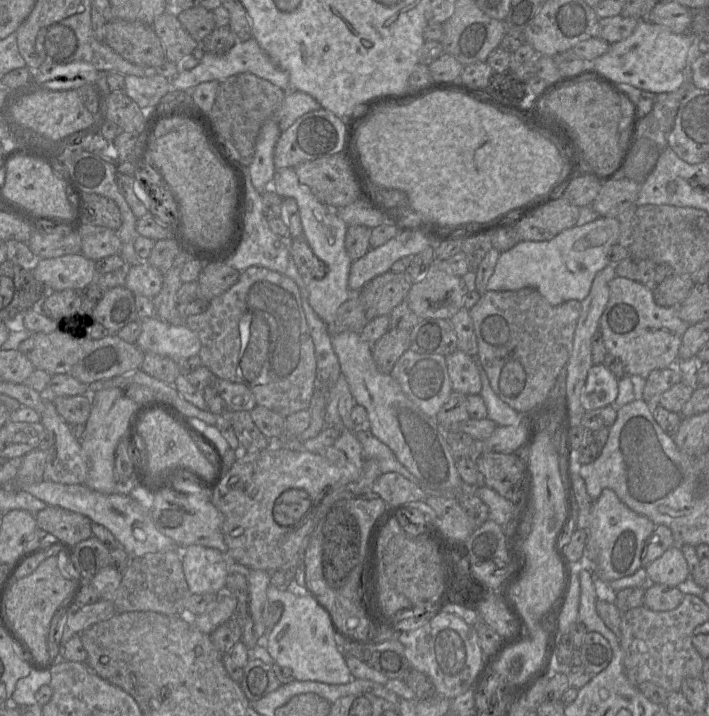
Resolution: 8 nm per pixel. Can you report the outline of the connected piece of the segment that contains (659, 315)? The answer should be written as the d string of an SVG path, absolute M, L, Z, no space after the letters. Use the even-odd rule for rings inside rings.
M620 276L610 281L609 289L609 301L599 323L599 331L607 353L620 358L625 366L626 374L637 377L637 381L644 381L654 370L675 366L682 338L689 327L679 317L678 307L657 305L654 301L653 287Z

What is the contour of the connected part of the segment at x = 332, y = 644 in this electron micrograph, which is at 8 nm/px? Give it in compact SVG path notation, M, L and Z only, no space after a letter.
M273 585L267 589L270 602L281 602L283 613L279 622L261 641L275 663L291 669L295 680L327 684L346 684L353 678L345 655L330 628L325 612L303 590L280 590Z

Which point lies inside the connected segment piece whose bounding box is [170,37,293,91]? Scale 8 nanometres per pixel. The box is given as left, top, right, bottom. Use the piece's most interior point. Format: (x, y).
(248, 56)

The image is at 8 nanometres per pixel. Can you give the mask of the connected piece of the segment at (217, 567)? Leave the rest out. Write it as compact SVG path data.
M201 545L180 548L188 587L192 594L217 594L226 587L229 559L220 550Z

